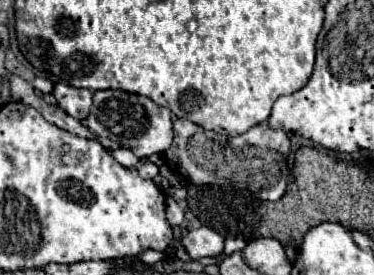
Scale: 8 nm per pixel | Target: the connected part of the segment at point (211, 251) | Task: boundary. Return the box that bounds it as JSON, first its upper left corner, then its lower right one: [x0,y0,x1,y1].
[170,227,224,259]

